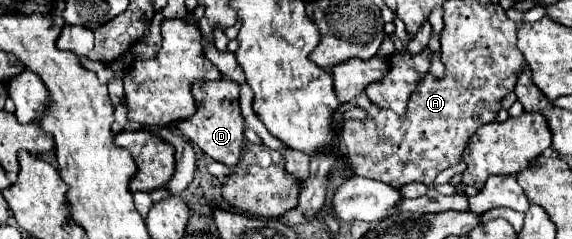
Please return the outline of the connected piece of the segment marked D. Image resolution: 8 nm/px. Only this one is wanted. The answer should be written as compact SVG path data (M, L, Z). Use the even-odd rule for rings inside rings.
M216 80L216 82L194 82L192 94L196 100L196 114L188 120L180 120L176 128L194 144L202 148L204 154L210 158L226 164L226 166L236 166L242 156L242 146L244 146L244 116L240 114L240 86L234 84L232 80Z

